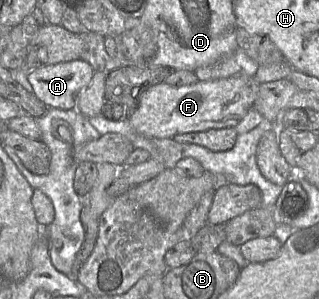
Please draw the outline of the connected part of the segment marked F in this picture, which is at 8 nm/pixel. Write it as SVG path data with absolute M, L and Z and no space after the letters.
M244 75L179 87L159 83L141 93L138 107L128 121L138 133L154 138L173 139L176 134L235 127L252 108L259 84Z

